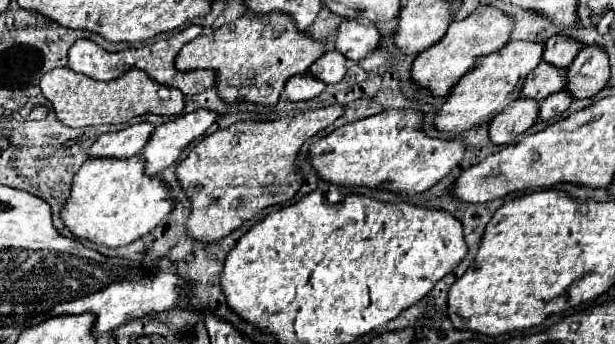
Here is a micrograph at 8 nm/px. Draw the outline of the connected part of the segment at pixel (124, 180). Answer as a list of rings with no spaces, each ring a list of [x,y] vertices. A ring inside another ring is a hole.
[[[141,154],[115,162],[109,162],[109,158],[93,158],[93,162],[85,162],[73,178],[73,190],[61,216],[79,240],[115,248],[143,238],[155,226],[163,224],[175,204],[177,200],[173,198],[171,186],[159,176],[145,174],[145,158],[141,158]]]

